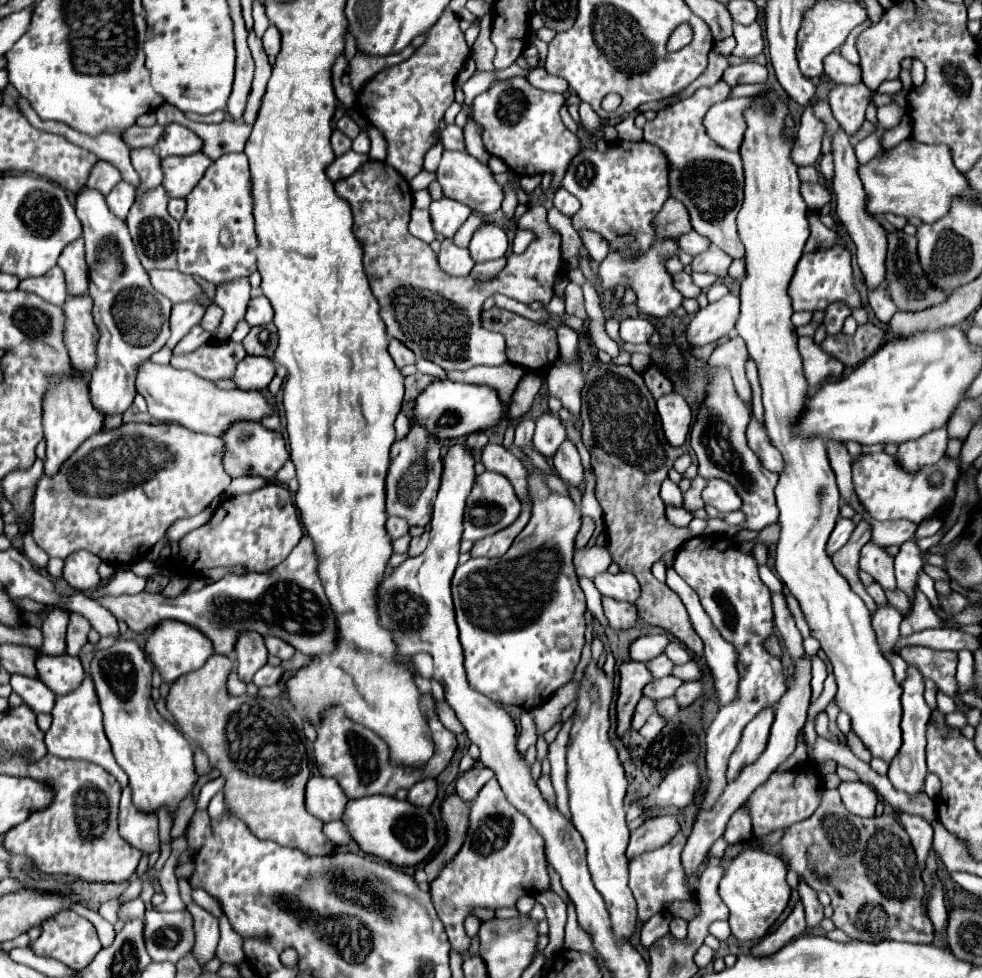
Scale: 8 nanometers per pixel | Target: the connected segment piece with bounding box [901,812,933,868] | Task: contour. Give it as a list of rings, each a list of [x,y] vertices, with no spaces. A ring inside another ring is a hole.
[[[905,812],[901,814],[901,824],[903,824],[905,832],[911,838],[919,868],[925,868],[925,860],[927,860],[929,850],[933,846],[933,828],[931,828],[931,824],[925,822],[921,816],[905,814]]]

